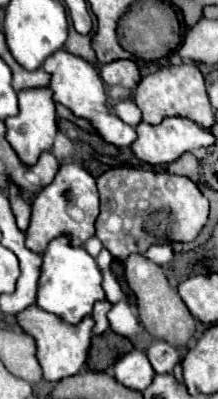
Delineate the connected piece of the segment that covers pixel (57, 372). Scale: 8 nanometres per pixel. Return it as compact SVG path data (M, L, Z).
M30 306L30 308L16 314L16 324L36 340L36 358L42 366L44 380L58 382L66 376L72 376L72 374L80 372L80 368L84 366L84 362L88 358L90 336L92 336L92 328L94 328L94 320L90 316L84 318L80 324L72 326L72 324L62 322L54 314L44 312L38 306Z

